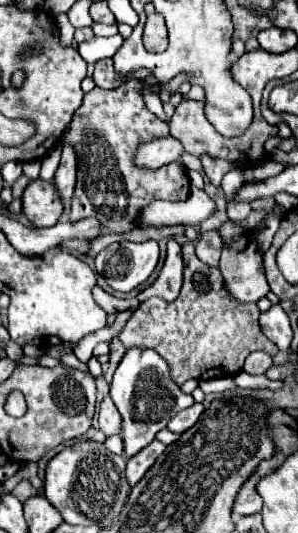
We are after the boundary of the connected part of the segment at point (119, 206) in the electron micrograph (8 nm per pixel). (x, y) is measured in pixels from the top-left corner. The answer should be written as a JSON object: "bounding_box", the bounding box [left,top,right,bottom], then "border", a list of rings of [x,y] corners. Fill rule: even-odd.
{"bounding_box":[62,80,190,232],"border":[[[128,80],[114,90],[94,88],[74,112],[62,138],[64,142],[70,142],[78,154],[78,178],[70,210],[72,222],[94,216],[108,230],[128,232],[138,210],[150,200],[185,200],[188,197],[190,182],[181,161],[160,166],[158,170],[142,170],[142,166],[134,166],[134,154],[138,152],[136,148],[140,142],[170,134],[168,124],[146,108],[144,88],[146,84],[140,80]]]}

